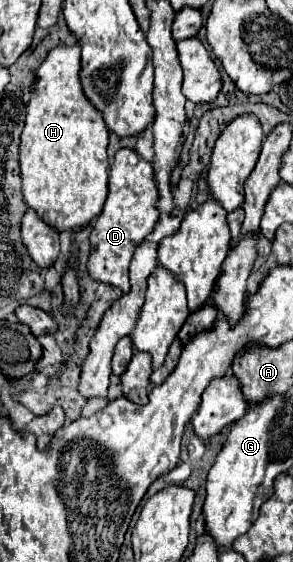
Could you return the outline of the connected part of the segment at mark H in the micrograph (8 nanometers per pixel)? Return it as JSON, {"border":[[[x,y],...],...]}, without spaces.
{"border":[[[79,40],[75,44],[61,44],[53,48],[45,62],[37,72],[37,86],[35,96],[29,100],[27,106],[27,122],[21,134],[19,146],[19,164],[21,164],[21,178],[23,178],[23,196],[29,208],[21,226],[23,244],[27,246],[31,258],[41,266],[47,268],[59,256],[59,232],[63,230],[79,230],[87,226],[103,208],[107,198],[107,182],[109,182],[109,162],[107,162],[107,144],[109,144],[109,130],[103,122],[103,114],[87,102],[79,82],[81,70],[81,54],[79,54]]]}

